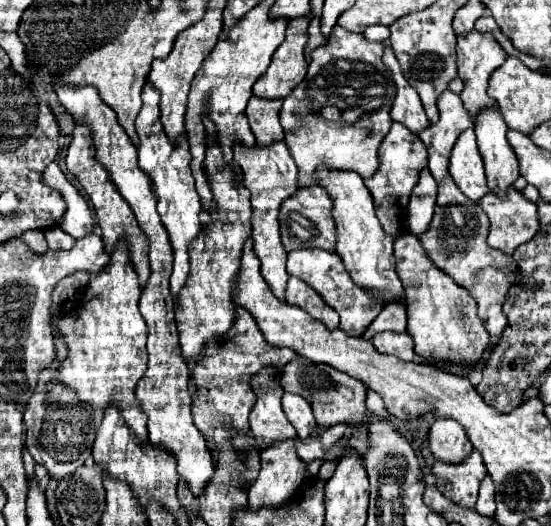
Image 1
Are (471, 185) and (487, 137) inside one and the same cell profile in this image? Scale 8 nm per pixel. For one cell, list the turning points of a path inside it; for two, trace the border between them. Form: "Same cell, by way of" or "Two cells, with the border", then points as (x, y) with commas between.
Two cells, with the border (473, 127), (475, 129), (478, 151), (480, 152), (480, 155), (482, 156), (485, 165), (485, 174), (487, 177), (487, 184), (489, 190)

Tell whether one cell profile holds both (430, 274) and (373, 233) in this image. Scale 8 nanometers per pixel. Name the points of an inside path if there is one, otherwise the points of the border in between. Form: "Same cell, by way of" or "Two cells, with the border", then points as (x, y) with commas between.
Two cells, with the border (395, 238), (394, 255), (396, 271), (398, 272), (398, 277), (402, 280), (402, 285), (407, 295), (406, 303)

